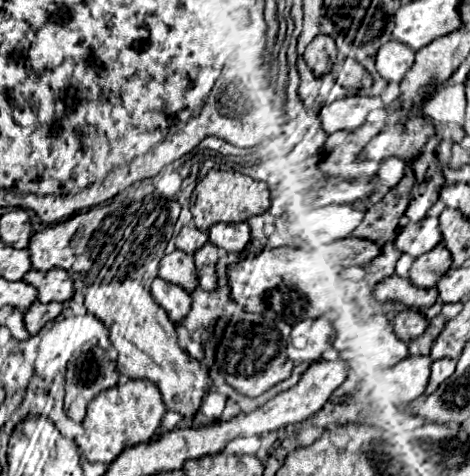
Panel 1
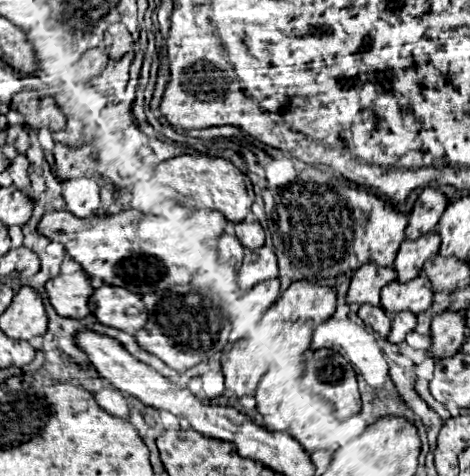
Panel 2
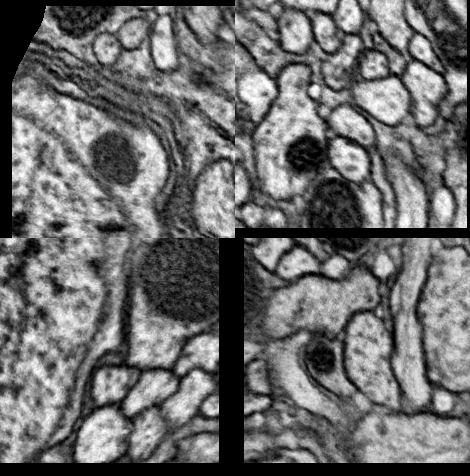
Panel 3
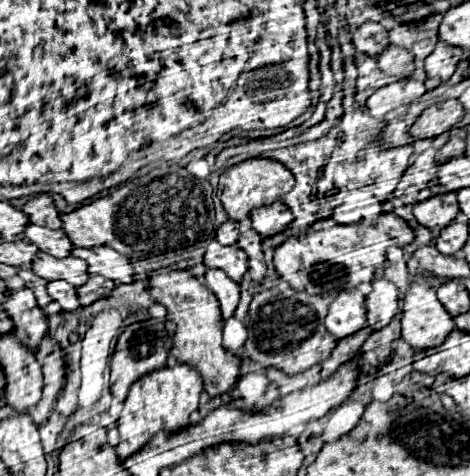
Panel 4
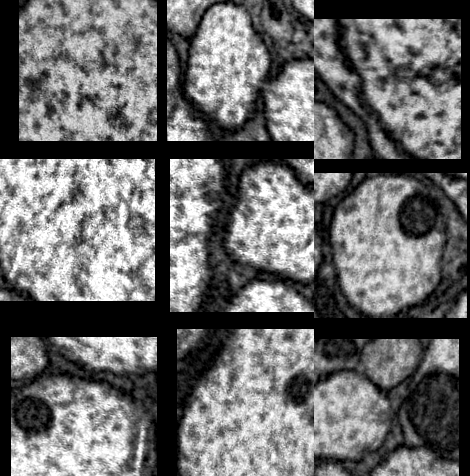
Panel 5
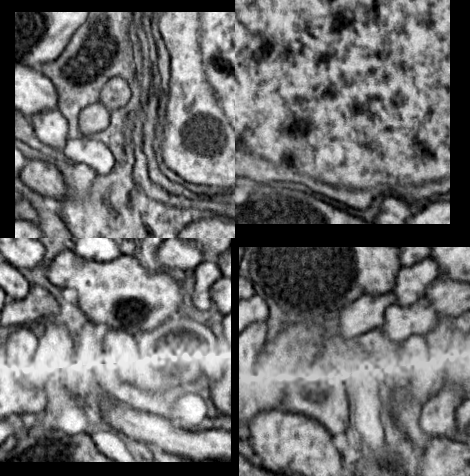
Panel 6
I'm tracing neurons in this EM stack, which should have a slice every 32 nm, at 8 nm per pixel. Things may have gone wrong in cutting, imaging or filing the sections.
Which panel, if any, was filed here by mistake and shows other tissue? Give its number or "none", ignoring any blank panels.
5

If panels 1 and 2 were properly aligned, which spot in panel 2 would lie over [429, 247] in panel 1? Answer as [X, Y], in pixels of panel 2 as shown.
[1, 218]

